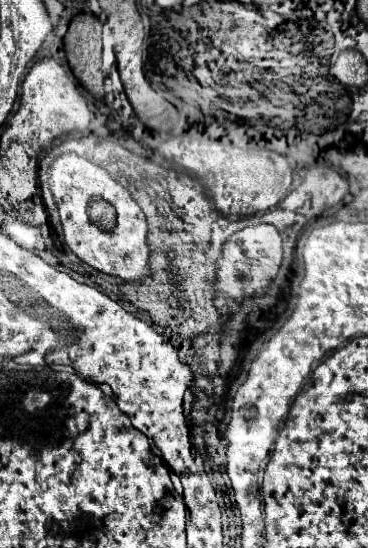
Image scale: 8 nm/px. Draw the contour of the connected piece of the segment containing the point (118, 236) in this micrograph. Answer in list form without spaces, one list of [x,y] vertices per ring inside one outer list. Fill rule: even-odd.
[[[75,152],[61,154],[49,166],[49,186],[55,196],[63,236],[67,246],[89,266],[99,272],[119,276],[123,280],[139,280],[149,276],[149,248],[147,248],[147,220],[139,204],[105,168],[81,158]],[[93,196],[105,198],[119,214],[119,222],[111,230],[101,230],[91,224],[87,216],[87,200]]]

